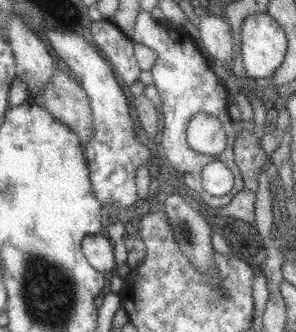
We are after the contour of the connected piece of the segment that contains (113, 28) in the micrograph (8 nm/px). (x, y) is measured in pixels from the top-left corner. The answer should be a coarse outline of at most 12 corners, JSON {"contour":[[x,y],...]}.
{"contour":[[112,20],[92,23],[95,46],[128,86],[143,70],[133,38]]}

